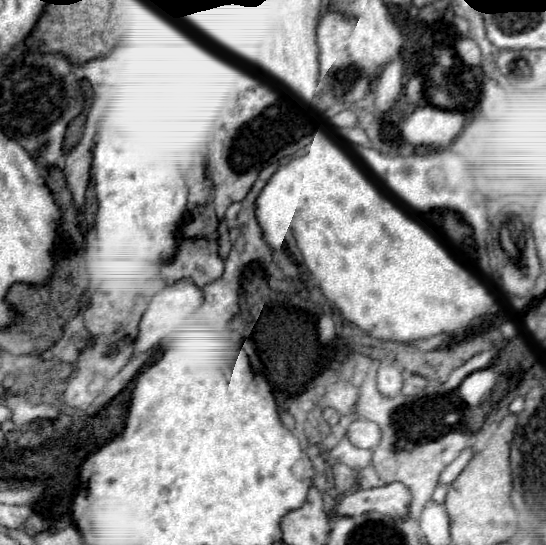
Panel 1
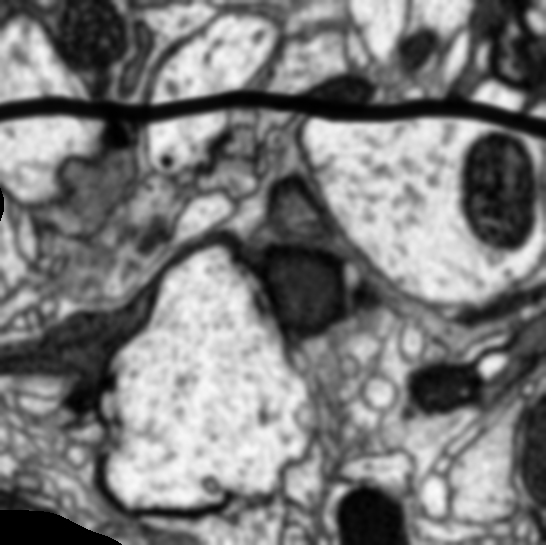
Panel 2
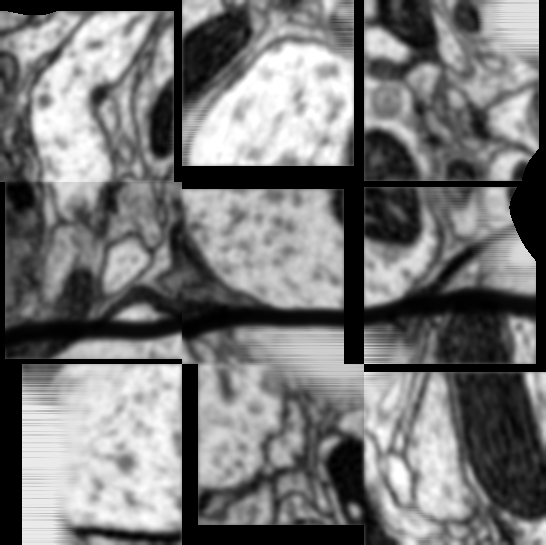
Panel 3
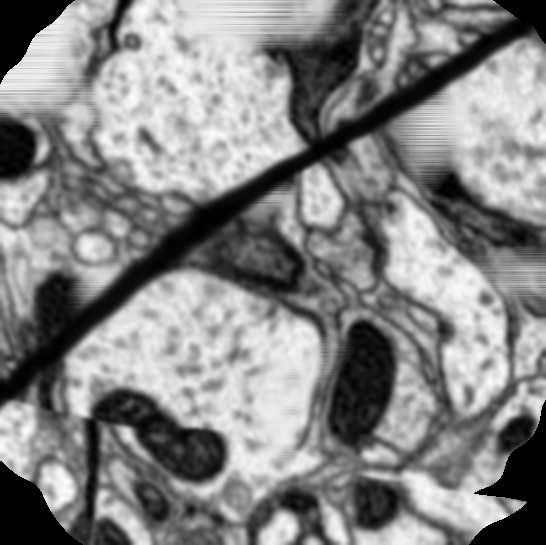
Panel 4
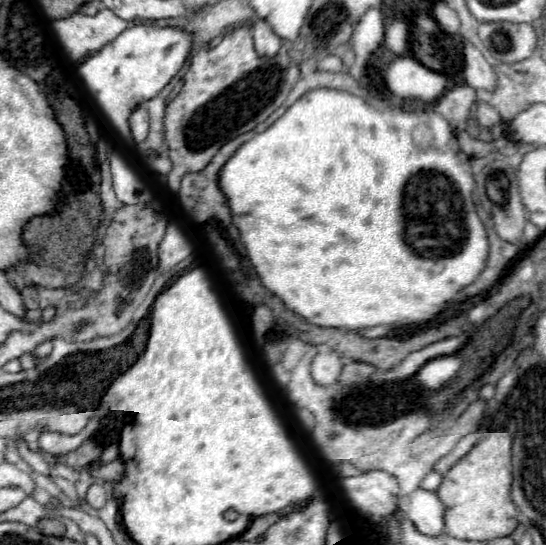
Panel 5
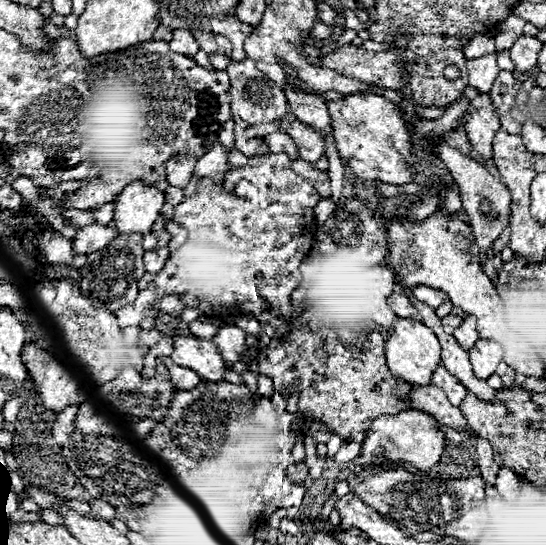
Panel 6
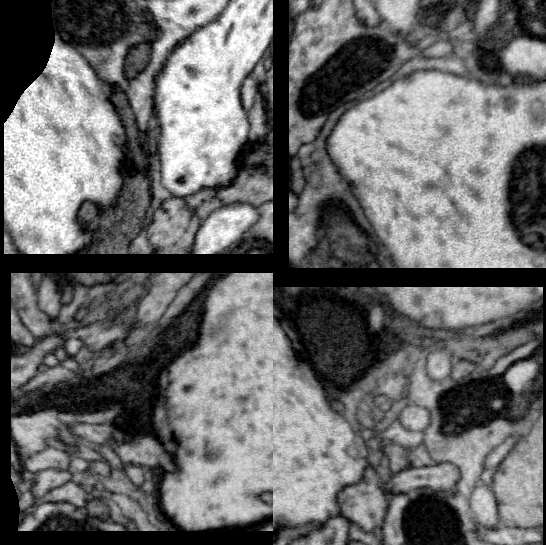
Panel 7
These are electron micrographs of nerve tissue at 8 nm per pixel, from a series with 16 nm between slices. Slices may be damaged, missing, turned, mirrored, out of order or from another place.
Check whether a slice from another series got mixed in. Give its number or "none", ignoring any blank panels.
6

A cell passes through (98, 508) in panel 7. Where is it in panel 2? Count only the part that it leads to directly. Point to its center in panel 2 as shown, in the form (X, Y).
(27, 482)

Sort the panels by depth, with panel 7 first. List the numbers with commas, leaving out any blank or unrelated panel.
7, 1, 2, 5, 4, 3

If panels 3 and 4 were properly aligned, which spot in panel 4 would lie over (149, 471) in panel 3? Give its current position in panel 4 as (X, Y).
(168, 50)

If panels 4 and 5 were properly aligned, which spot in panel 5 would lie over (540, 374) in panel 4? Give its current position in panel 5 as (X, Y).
(104, 5)

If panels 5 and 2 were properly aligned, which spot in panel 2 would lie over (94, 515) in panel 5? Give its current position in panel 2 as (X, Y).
(72, 473)

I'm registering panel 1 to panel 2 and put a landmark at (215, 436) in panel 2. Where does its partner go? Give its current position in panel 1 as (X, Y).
(210, 505)

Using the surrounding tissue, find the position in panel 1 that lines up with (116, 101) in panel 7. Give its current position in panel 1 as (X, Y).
(53, 183)

